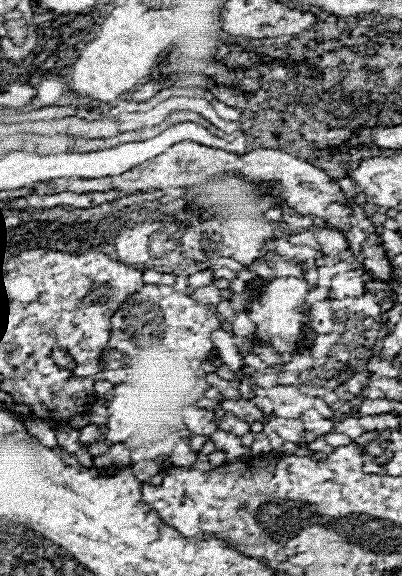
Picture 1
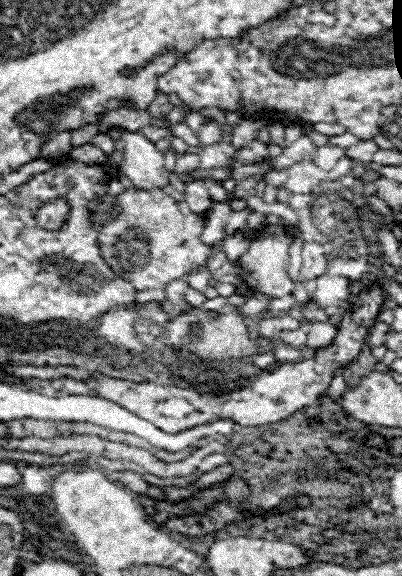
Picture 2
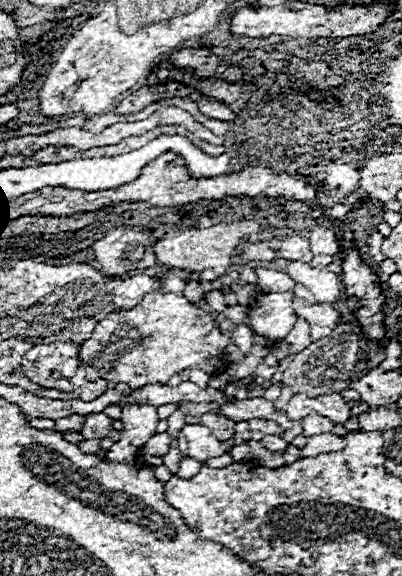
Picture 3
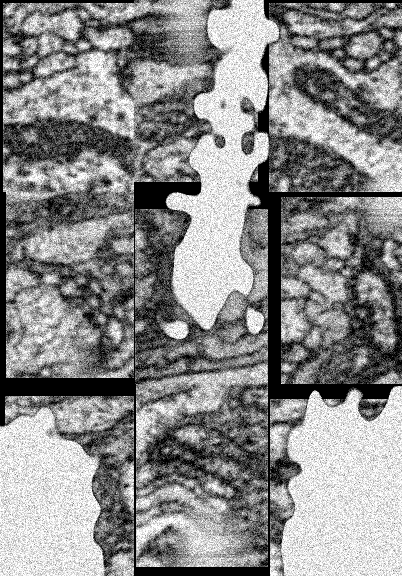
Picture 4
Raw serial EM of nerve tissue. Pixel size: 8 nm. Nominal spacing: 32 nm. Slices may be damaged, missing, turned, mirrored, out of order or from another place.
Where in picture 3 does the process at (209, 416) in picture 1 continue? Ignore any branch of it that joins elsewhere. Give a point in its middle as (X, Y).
(222, 428)

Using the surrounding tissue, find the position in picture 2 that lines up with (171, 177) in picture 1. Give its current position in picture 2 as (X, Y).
(158, 398)

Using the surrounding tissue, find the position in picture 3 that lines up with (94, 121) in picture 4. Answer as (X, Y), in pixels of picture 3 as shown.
(360, 503)

